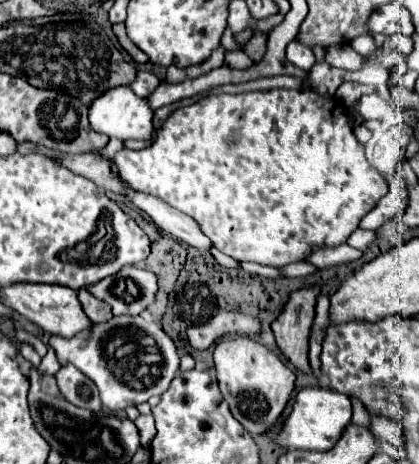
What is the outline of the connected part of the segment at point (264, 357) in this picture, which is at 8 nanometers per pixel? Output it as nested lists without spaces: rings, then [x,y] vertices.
[[[230,337],[216,345],[214,363],[222,395],[244,429],[250,435],[262,435],[272,429],[294,391],[294,373],[280,361],[280,357],[250,337]]]

